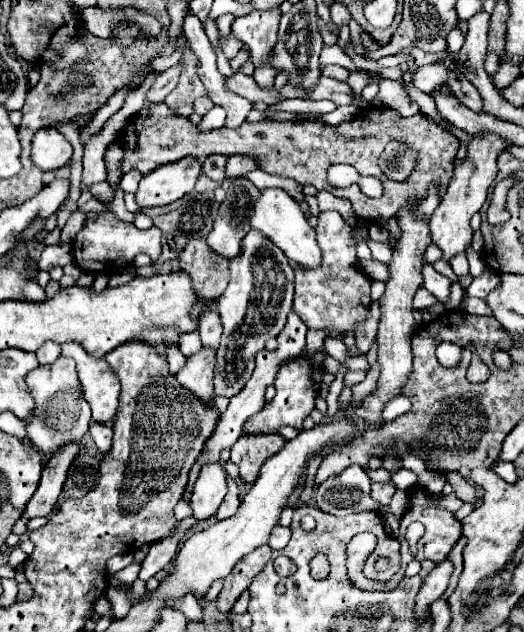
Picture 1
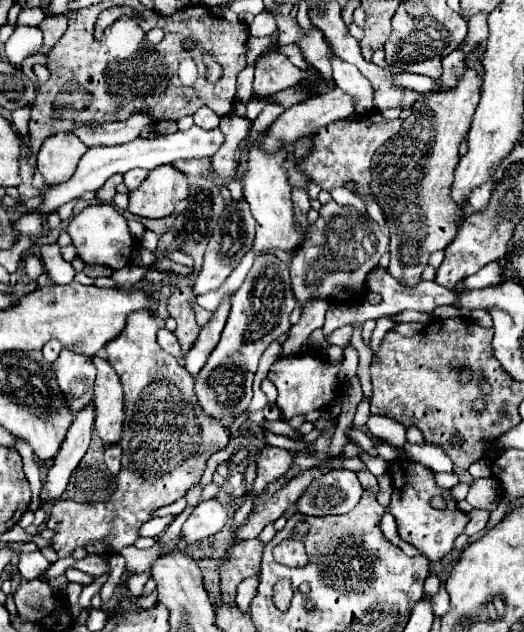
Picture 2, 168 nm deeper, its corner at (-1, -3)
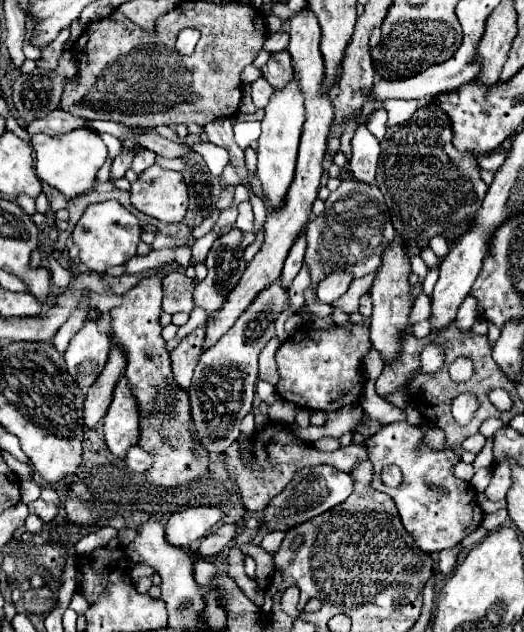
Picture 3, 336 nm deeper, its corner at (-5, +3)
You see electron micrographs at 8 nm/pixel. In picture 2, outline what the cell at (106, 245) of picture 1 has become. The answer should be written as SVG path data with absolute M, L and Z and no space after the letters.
M111 204L87 206L71 220L71 224L67 226L67 234L71 236L71 244L77 248L77 256L85 264L101 264L113 270L127 266L131 260L131 252L135 248L135 240L129 234L127 220Z

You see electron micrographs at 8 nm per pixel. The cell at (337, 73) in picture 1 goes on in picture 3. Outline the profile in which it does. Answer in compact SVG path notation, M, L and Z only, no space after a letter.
M263 76L257 78L257 80L251 84L251 98L253 98L253 104L255 104L257 108L265 108L265 106L269 104L273 92L275 92L273 86L271 86Z

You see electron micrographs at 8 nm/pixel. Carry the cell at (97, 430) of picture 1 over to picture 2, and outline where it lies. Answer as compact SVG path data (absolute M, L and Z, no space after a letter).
M119 444L109 446L105 450L105 464L107 464L111 474L119 474L119 470L121 470L121 454L123 454L123 450L121 450Z

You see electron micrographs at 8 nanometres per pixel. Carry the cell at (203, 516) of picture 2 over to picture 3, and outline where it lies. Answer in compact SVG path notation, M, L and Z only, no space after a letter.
M195 506L175 512L167 526L165 536L175 546L187 548L199 538L207 536L223 518L223 510L219 506Z

